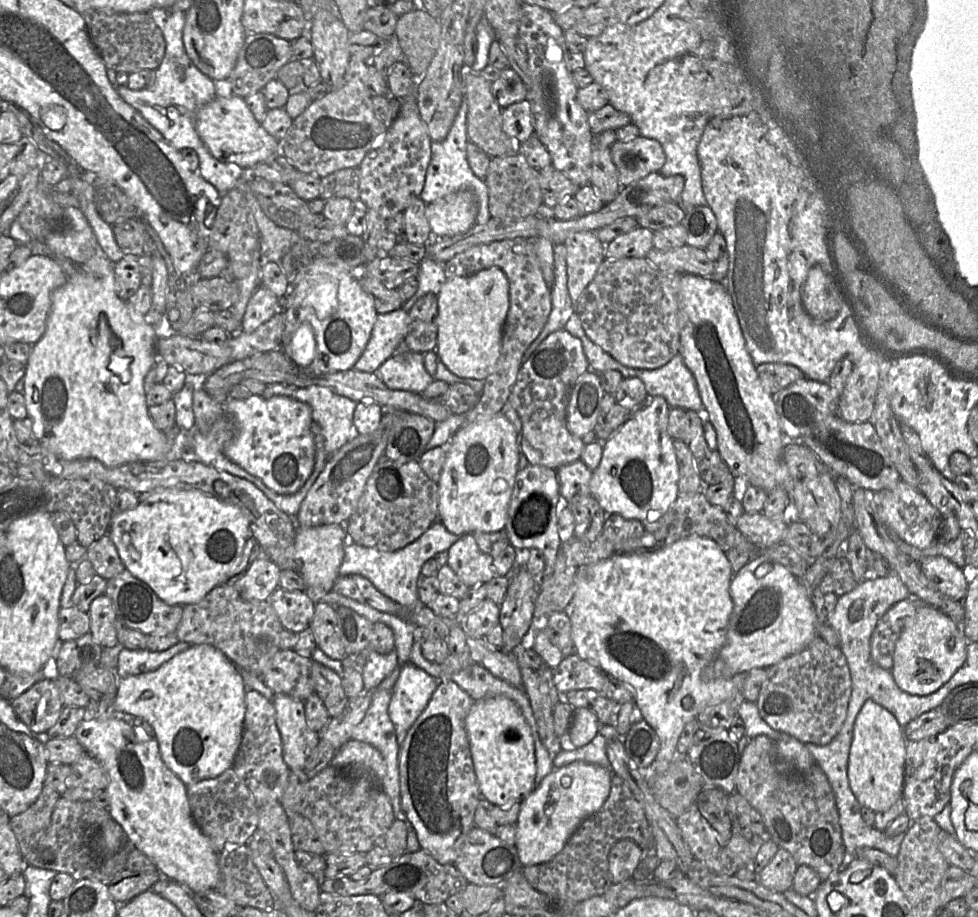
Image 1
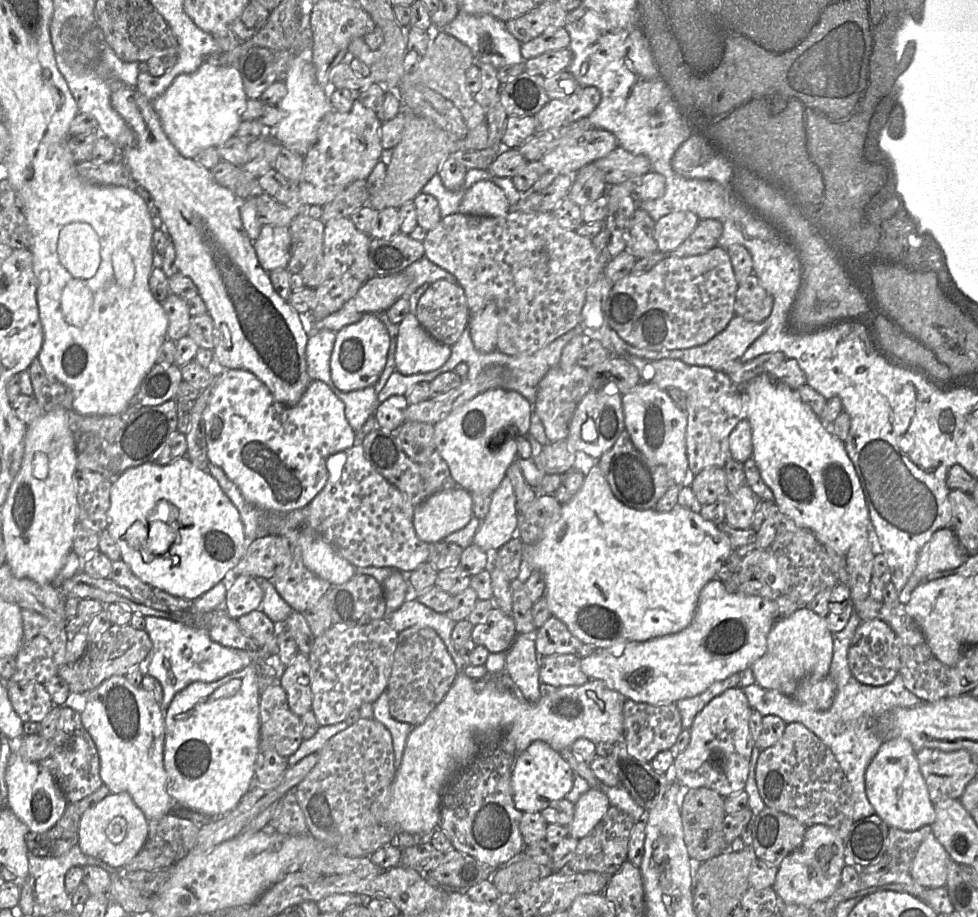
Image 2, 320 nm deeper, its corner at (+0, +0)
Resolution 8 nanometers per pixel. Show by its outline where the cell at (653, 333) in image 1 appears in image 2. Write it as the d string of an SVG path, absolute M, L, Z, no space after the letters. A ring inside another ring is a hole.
M714 247L709 252L687 257L667 255L650 271L629 274L614 283L606 302L605 316L610 328L626 343L641 349L686 349L707 343L722 332L735 314L738 283L727 250Z

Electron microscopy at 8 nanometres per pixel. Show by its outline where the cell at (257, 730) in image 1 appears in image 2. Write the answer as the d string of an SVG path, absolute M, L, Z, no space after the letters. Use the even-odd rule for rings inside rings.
M278 683L260 693L260 725L260 741L269 742L282 757L293 755L303 742L301 717L290 710L287 694Z

